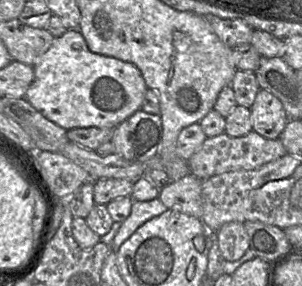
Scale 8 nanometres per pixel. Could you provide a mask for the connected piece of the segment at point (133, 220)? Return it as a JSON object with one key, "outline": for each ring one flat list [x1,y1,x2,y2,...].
{"outline":[[157,197,150,201,133,200,131,213,125,221,121,223,120,229,116,233,111,249,117,252,120,246,145,222,153,217,159,216,168,208]]}

